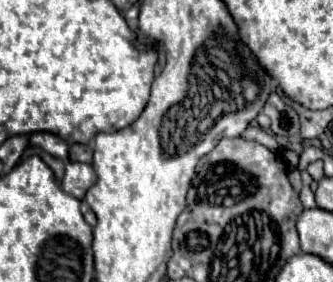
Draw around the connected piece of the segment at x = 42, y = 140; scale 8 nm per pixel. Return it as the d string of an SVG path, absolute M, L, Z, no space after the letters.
M32 133L28 137L28 143L34 147L44 149L46 153L60 157L60 159L68 159L68 143L62 141L60 137L52 135L52 133Z

